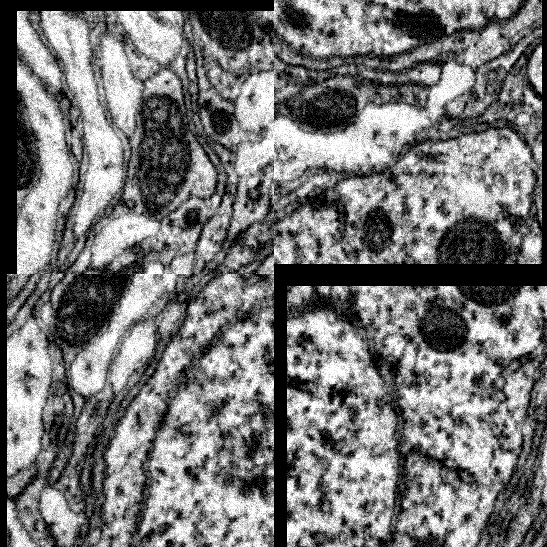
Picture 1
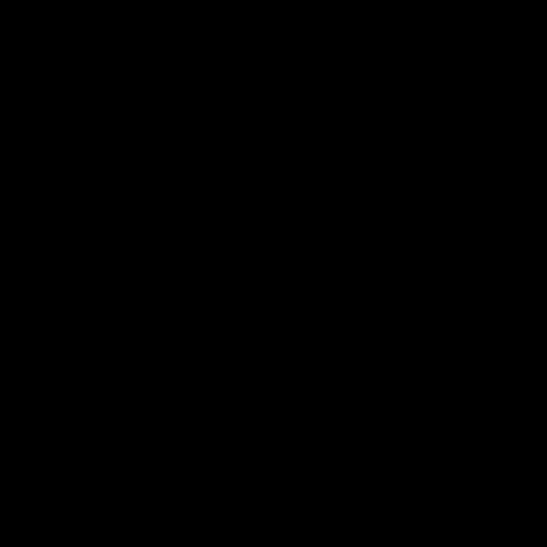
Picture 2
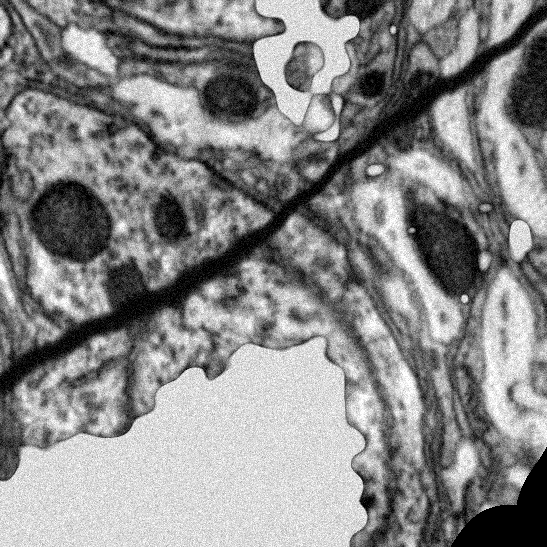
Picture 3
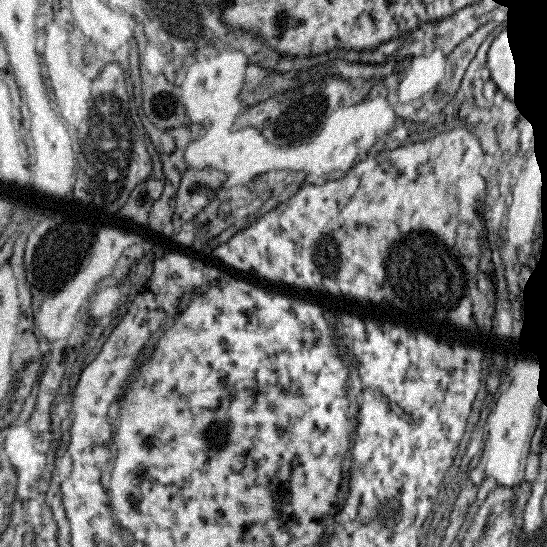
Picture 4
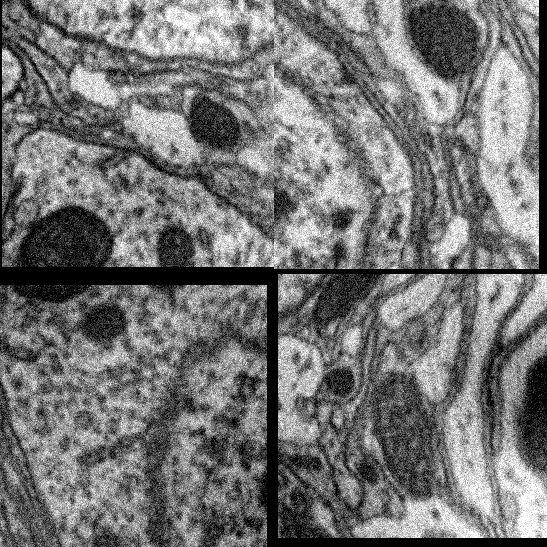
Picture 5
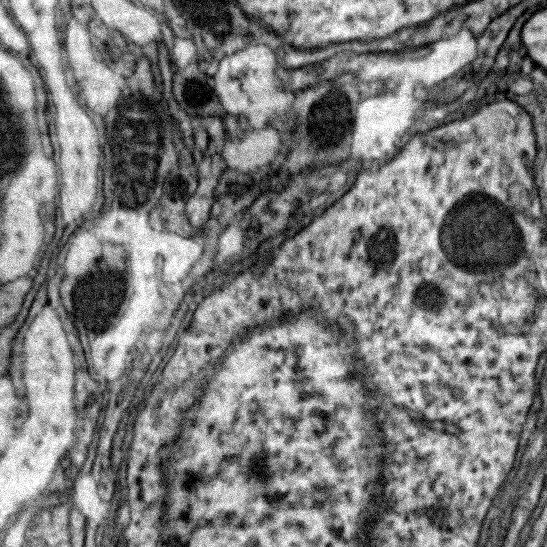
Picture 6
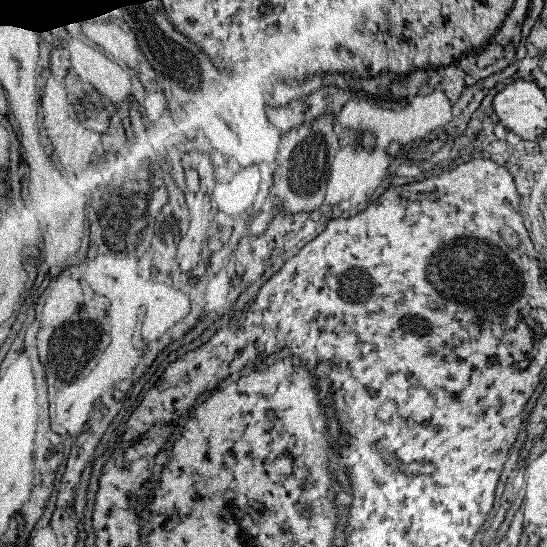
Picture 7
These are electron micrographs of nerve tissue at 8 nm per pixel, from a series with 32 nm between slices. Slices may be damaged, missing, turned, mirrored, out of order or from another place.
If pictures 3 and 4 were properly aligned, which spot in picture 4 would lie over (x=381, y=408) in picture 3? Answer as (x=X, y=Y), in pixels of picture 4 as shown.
(x=119, y=404)

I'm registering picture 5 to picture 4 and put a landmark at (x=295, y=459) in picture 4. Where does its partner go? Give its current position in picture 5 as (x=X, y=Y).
(x=200, y=505)

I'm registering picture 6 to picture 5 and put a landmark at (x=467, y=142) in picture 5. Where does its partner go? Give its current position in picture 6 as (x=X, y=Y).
(x=83, y=400)

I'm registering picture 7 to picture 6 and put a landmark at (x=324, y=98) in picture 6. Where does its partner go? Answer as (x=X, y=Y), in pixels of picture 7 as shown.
(x=307, y=139)

